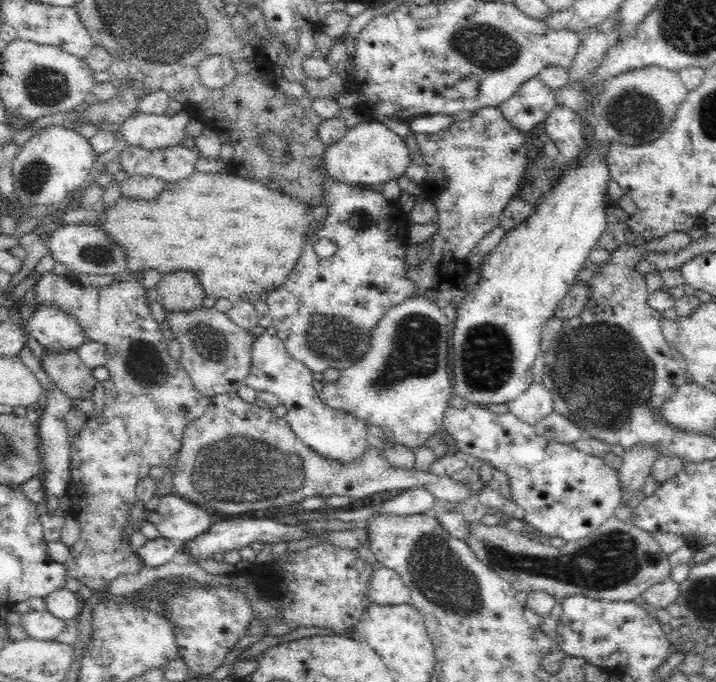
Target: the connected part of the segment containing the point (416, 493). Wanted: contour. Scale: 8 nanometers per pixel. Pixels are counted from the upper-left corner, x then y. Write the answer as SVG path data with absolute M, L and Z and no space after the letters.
M424 488L406 489L392 500L382 502L374 512L376 515L416 515L426 510L435 510L436 500Z

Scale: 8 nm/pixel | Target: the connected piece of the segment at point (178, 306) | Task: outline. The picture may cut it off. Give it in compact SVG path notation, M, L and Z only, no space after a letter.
M177 270L162 275L162 279L153 293L152 301L156 300L166 312L186 312L200 308L205 294L199 279L188 271Z

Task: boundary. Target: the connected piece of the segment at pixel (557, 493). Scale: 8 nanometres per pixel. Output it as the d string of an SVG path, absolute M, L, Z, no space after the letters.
M449 405L442 418L443 432L454 442L455 451L465 452L480 461L488 462L495 469L506 472L511 489L511 501L523 510L523 519L532 527L549 537L557 536L572 542L588 536L614 517L621 504L618 470L607 465L603 458L582 452L573 443L562 444L542 438L533 425L522 422L512 413L494 413L487 409L467 405L464 409Z

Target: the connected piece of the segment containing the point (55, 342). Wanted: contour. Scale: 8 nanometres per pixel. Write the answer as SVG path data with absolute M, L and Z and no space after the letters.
M54 306L36 307L25 328L44 351L52 354L76 351L88 340L76 318Z

